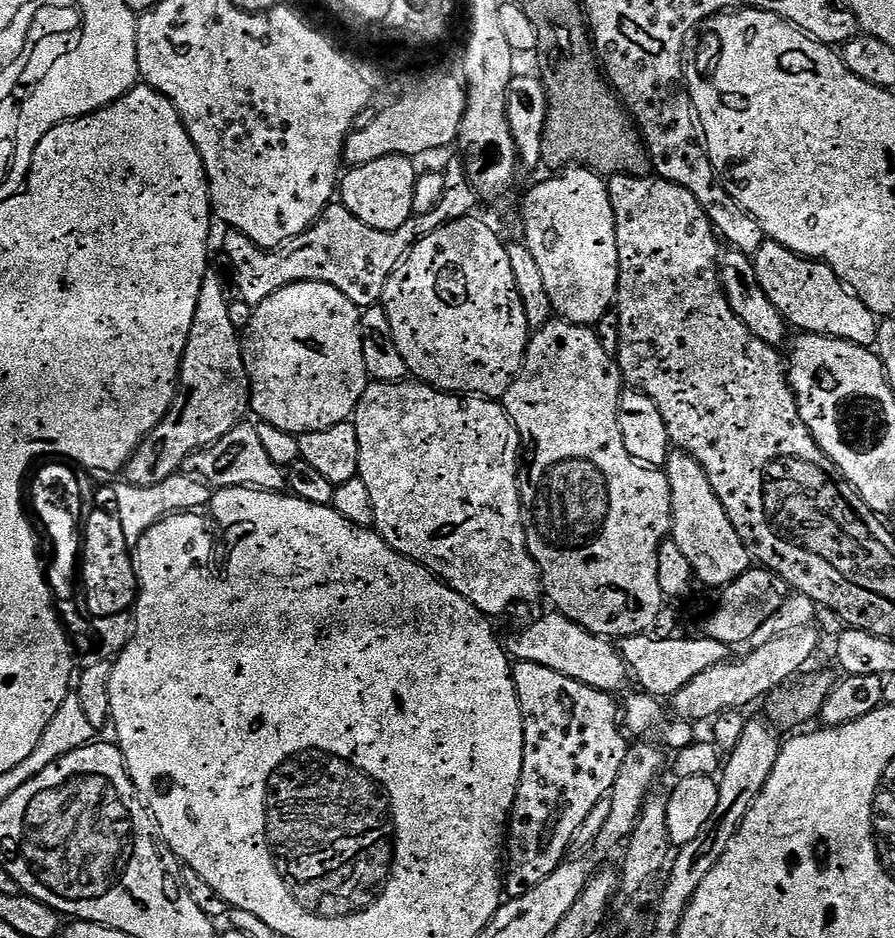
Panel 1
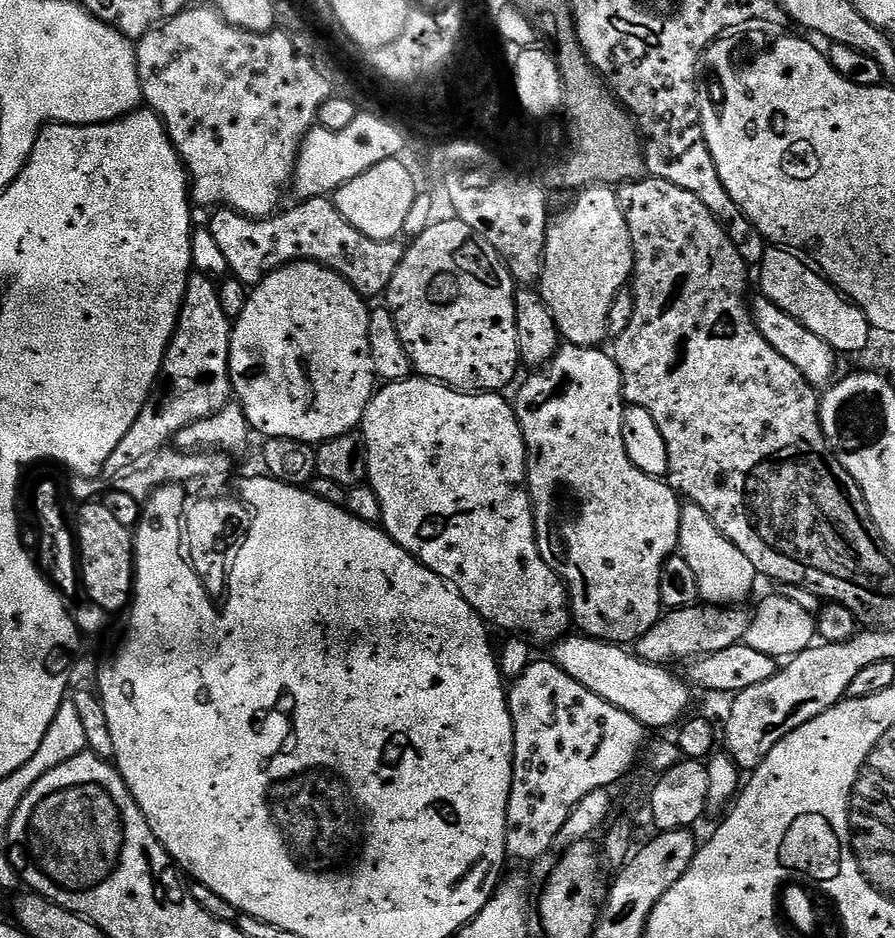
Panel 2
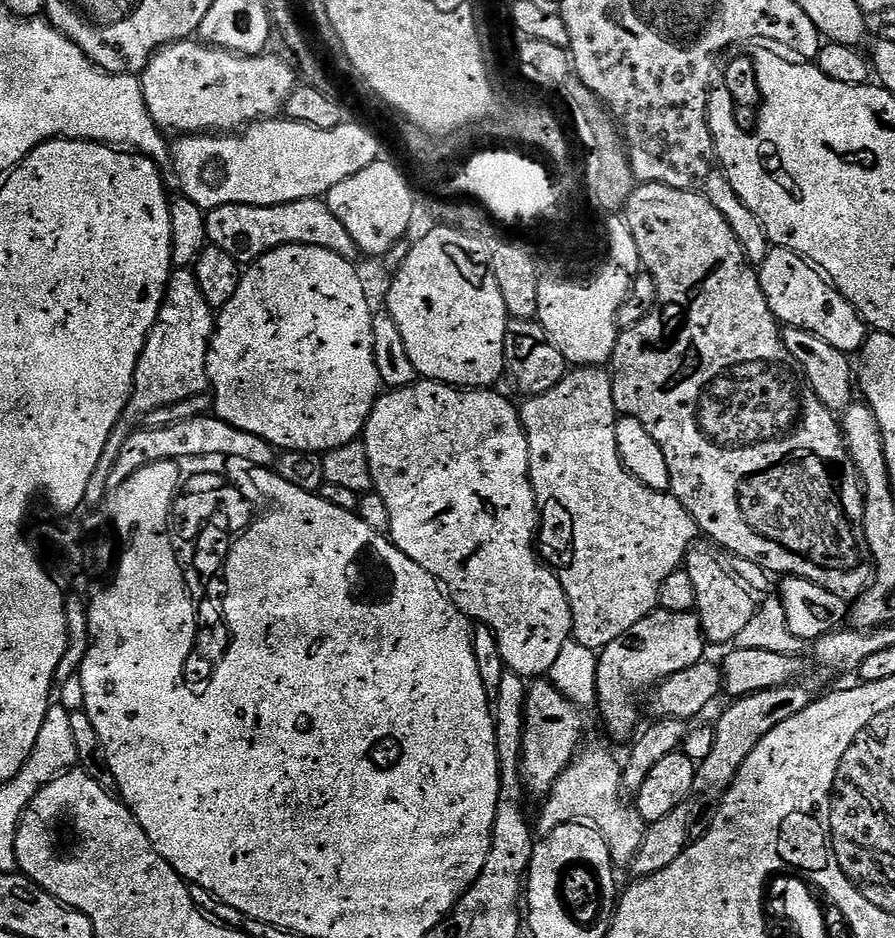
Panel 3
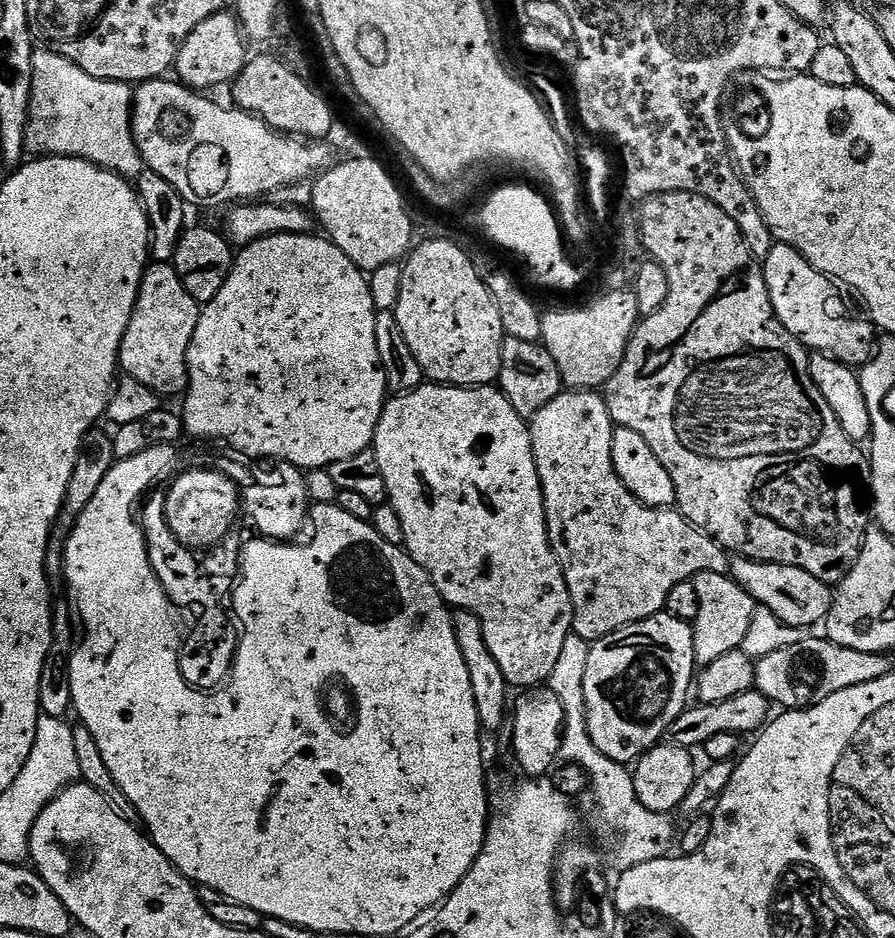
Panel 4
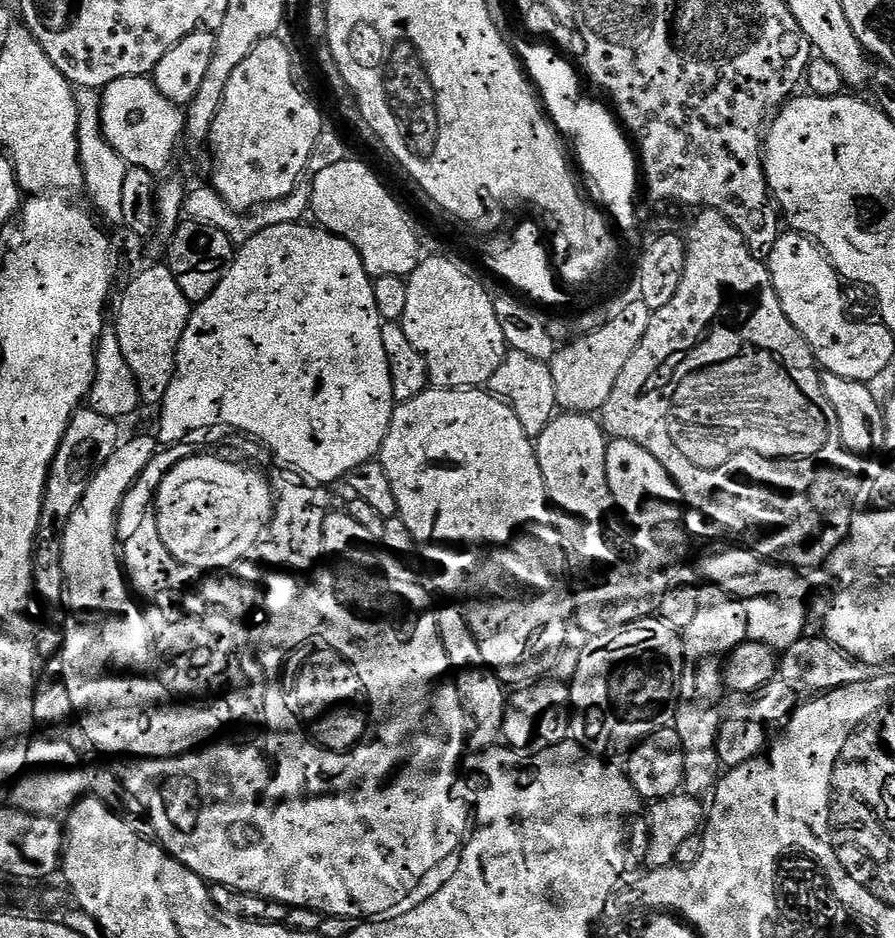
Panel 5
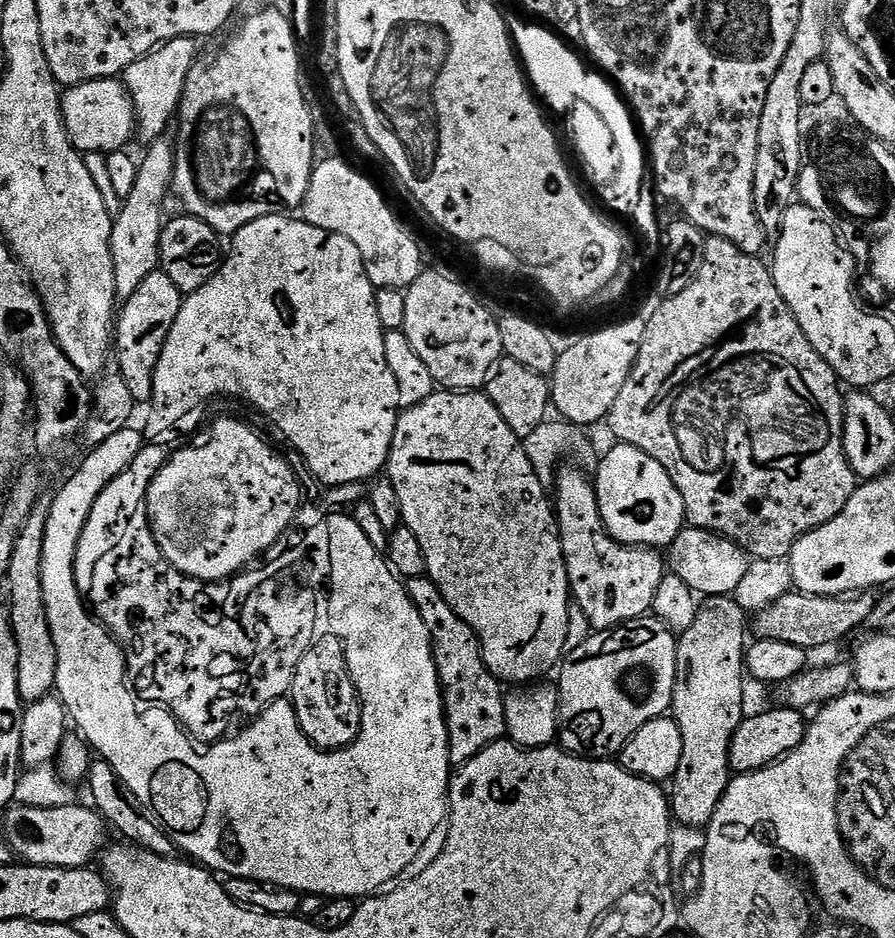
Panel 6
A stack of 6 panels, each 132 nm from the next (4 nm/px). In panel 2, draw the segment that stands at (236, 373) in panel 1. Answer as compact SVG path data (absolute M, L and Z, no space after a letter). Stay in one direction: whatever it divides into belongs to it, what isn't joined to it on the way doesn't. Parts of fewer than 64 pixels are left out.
M189 275L180 317L164 355L162 379L130 430L126 430L122 442L118 442L114 454L106 458L105 477L119 477L135 469L149 456L169 447L183 427L214 415L230 403L233 399L232 380L228 376L231 337L232 324L222 312L219 287L208 276Z

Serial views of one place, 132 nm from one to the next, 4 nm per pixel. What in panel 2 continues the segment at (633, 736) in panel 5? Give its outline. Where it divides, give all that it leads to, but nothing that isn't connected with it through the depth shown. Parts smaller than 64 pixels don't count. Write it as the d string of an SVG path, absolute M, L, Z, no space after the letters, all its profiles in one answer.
M693 606L678 608L661 615L656 625L634 644L635 655L650 664L671 665L671 660L691 661L726 646L734 646L743 641L750 619L749 609L744 606Z

